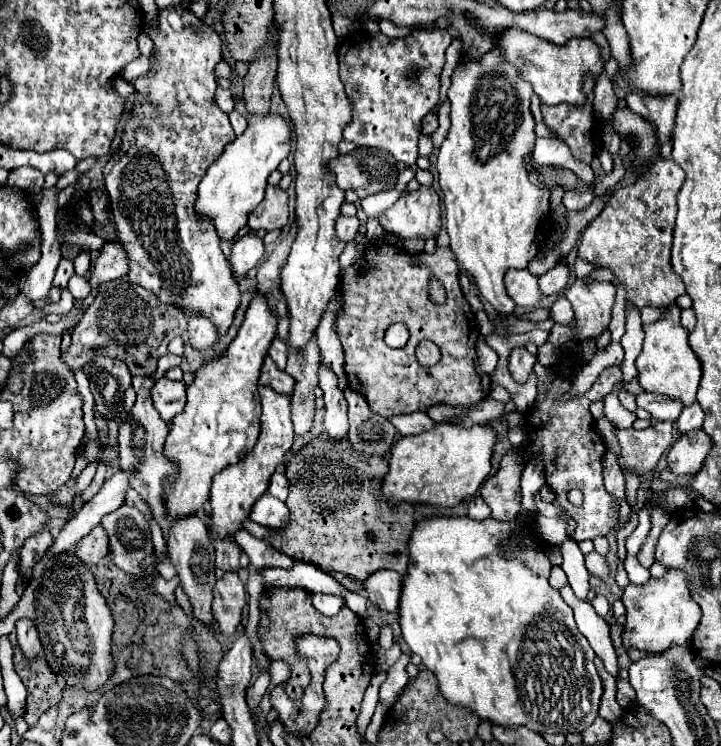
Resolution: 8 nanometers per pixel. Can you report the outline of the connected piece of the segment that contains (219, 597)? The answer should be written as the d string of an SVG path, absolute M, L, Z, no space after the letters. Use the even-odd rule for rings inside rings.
M226 572L214 586L212 614L222 634L234 634L242 620L242 608L246 606L244 584L236 572Z

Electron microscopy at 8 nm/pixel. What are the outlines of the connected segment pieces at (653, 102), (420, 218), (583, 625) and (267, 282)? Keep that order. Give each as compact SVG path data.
M628 92L626 102L636 114L656 124L660 144L664 144L672 136L678 106L676 96L640 96L638 92Z
M420 186L416 192L402 194L392 208L378 216L378 222L386 232L398 234L400 238L436 238L440 232L440 198L432 186Z
M564 586L560 590L564 602L568 602L570 608L574 608L574 618L576 618L576 624L578 624L578 630L588 638L592 650L604 660L604 666L606 670L618 678L618 664L616 664L616 652L612 648L612 640L610 640L610 634L608 634L608 624L604 618L600 618L590 602L586 600L578 600L572 592L570 586Z
M296 222L292 224L290 232L278 242L278 246L274 248L274 252L262 262L262 266L258 268L258 274L256 274L258 290L266 296L268 306L270 306L272 314L278 320L278 324L276 324L278 332L276 334L284 342L288 342L290 320L288 320L288 306L286 306L284 294L282 294L282 288L280 288L280 268L284 266L284 260L288 258L288 248L292 246L294 238L296 238Z

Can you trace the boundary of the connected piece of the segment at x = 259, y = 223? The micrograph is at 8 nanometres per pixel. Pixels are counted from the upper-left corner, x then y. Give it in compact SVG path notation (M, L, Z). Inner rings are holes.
M268 184L266 200L250 214L248 226L252 230L280 230L286 226L290 218L288 210L288 194L280 186Z

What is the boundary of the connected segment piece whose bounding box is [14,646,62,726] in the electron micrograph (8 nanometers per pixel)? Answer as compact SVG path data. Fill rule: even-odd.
M14 646L14 668L28 690L24 720L28 726L34 726L36 720L48 708L56 706L60 702L62 690L56 682L56 676L52 674L48 662L44 658L24 660L24 654L18 646Z

